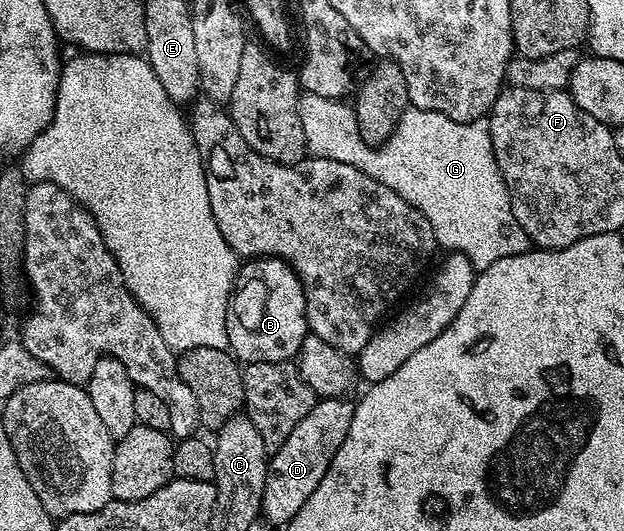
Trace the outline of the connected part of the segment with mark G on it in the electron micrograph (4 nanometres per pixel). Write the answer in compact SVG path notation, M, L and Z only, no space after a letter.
M306 92L298 97L298 109L300 126L304 126L306 150L311 157L348 162L364 170L368 178L376 178L376 182L400 194L404 202L416 206L416 210L420 210L424 218L428 218L439 249L446 248L445 250L451 253L466 255L476 270L492 266L492 262L500 262L500 258L512 258L516 254L531 251L528 234L524 234L520 222L516 222L512 214L510 195L500 174L500 166L496 166L490 132L462 132L462 128L458 128L460 122L439 112L429 112L411 106L400 118L394 133L384 143L371 146L366 144L360 134L358 119L349 103L320 98L316 94Z

